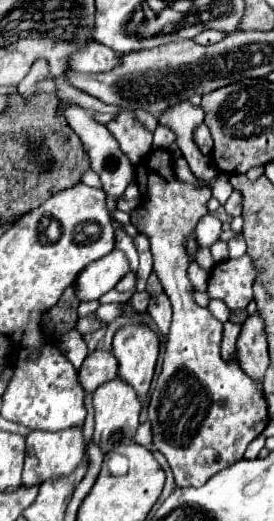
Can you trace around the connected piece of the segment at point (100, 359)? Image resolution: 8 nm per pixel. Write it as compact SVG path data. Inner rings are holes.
M110 351L90 353L78 373L78 381L84 391L94 393L102 383L118 377L118 361Z

